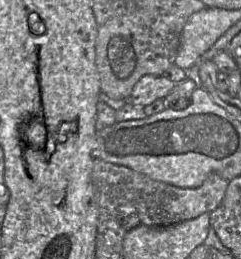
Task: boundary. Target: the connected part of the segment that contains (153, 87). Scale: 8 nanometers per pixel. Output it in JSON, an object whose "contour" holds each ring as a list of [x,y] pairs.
{"contour":[[[144,75],[135,84],[127,101],[145,107],[157,99],[164,99],[174,88],[175,83],[167,77]]]}

